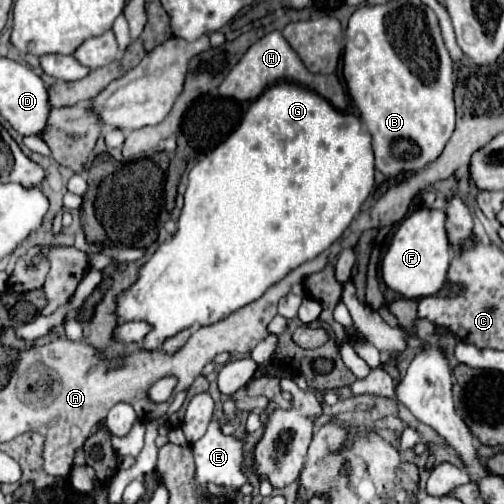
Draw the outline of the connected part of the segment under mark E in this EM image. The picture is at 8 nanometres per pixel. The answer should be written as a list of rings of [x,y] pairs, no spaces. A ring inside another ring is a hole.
[[[210,422],[206,434],[192,444],[194,460],[196,460],[196,486],[206,490],[206,484],[212,482],[222,488],[240,488],[246,478],[242,474],[242,440],[234,436],[224,436],[220,432],[218,422]]]

